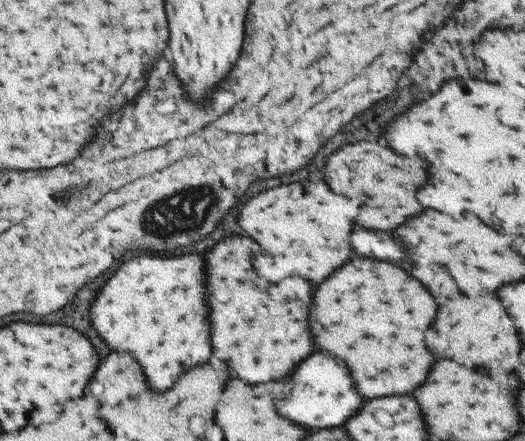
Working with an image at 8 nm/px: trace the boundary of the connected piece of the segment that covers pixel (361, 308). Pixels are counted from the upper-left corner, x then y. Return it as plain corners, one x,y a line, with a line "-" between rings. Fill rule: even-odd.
357,258
351,260
347,266
341,266
339,272
331,274
331,278
321,282
319,290
315,290
311,328
317,334
319,350
327,350
329,354
335,354
339,360
347,362
355,378
357,390
367,398
377,398
391,394
407,394
427,380
437,358
427,348
423,332
433,326
435,318
437,302
425,286
419,286
419,280
411,278
405,270
389,262

